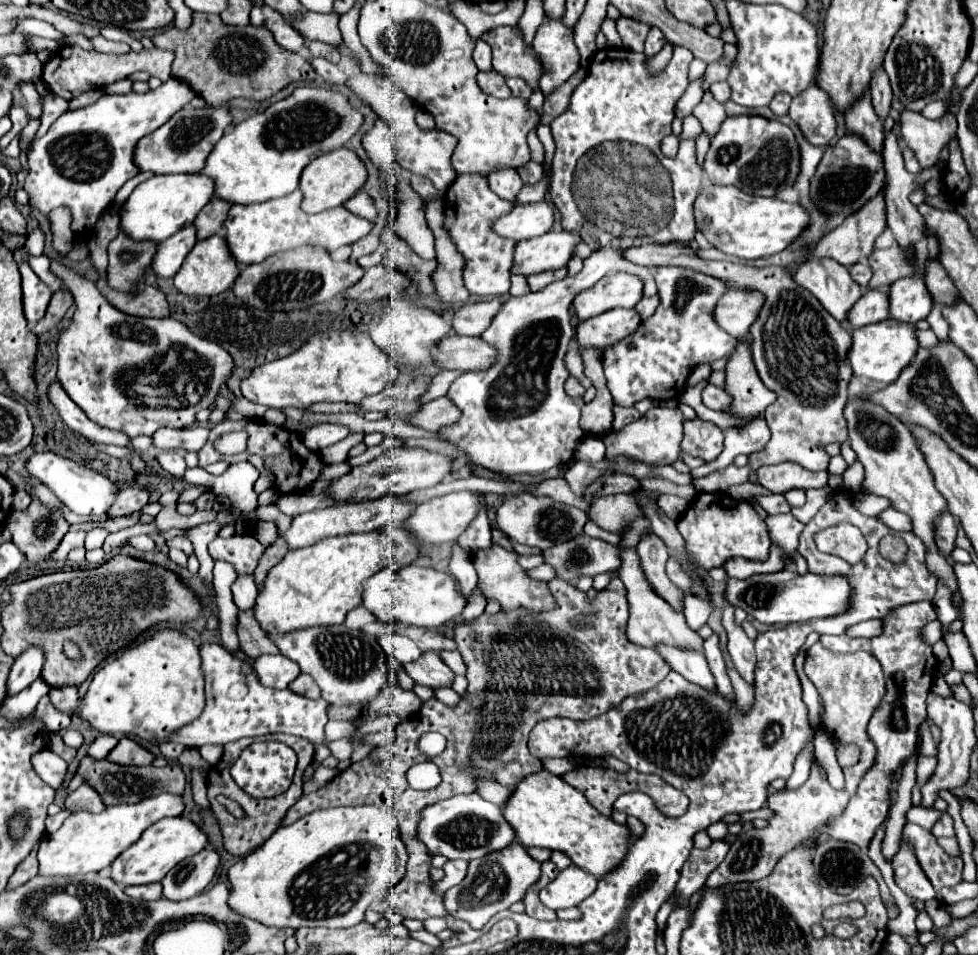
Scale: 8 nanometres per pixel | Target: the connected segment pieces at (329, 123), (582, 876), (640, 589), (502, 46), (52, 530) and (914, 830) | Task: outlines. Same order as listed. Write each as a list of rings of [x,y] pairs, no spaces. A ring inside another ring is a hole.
[[[298,87],[290,97],[234,125],[212,149],[202,175],[214,181],[214,197],[250,205],[284,197],[298,187],[302,169],[322,153],[340,149],[362,125],[362,115],[338,89]]]
[[[570,865],[540,891],[540,901],[554,911],[562,907],[576,907],[582,899],[594,893],[596,881],[598,879],[594,875]]]
[[[624,549],[620,553],[620,559],[622,559],[622,567],[620,567],[620,573],[618,577],[622,579],[626,591],[628,591],[628,605],[630,605],[630,619],[628,619],[628,639],[634,643],[634,645],[640,645],[640,647],[656,647],[656,645],[670,645],[670,647],[676,647],[676,649],[692,649],[692,651],[698,651],[698,653],[704,653],[702,651],[702,639],[696,631],[692,631],[686,621],[684,621],[684,615],[682,613],[674,613],[674,609],[662,601],[654,591],[652,587],[648,585],[642,569],[640,569],[640,563],[638,563],[638,555],[634,549]]]
[[[496,27],[484,33],[484,41],[492,47],[492,69],[504,77],[522,77],[536,89],[542,67],[536,53],[524,47],[522,31],[518,27]]]
[[[32,503],[26,511],[12,511],[6,517],[6,527],[12,533],[12,543],[32,563],[48,559],[68,531],[60,513],[52,513],[38,503]]]
[[[906,823],[902,839],[914,847],[914,855],[936,891],[944,887],[954,887],[962,881],[962,859],[950,857],[930,831],[920,825]]]

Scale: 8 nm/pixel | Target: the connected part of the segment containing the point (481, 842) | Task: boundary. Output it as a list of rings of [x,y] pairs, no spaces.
[[[468,793],[424,807],[420,813],[416,837],[420,843],[424,843],[430,855],[440,853],[448,859],[470,861],[488,855],[490,851],[498,851],[506,847],[506,843],[512,843],[514,831],[510,831],[510,825],[502,819],[502,811],[498,805],[484,801],[478,793]]]

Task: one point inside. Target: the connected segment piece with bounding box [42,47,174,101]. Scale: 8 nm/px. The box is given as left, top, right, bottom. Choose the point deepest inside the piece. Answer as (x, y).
(71, 71)

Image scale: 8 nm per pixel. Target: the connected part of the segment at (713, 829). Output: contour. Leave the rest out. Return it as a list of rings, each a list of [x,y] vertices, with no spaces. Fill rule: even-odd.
[[[716,821],[716,823],[712,823],[706,831],[708,831],[708,835],[710,835],[712,841],[724,841],[724,839],[728,837],[728,823]]]

